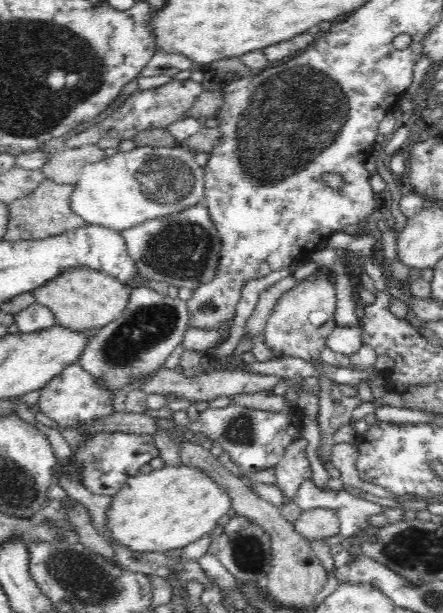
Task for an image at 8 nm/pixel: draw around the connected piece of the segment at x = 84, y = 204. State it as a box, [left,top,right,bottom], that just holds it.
[70,145,205,231]

